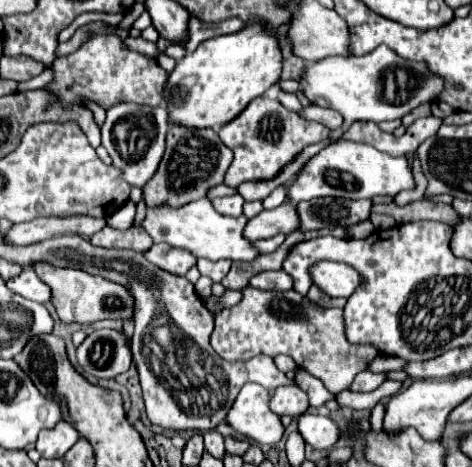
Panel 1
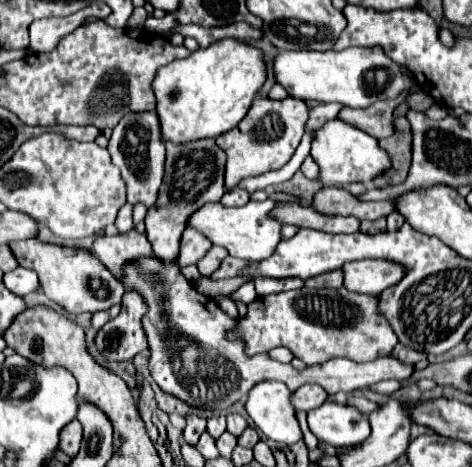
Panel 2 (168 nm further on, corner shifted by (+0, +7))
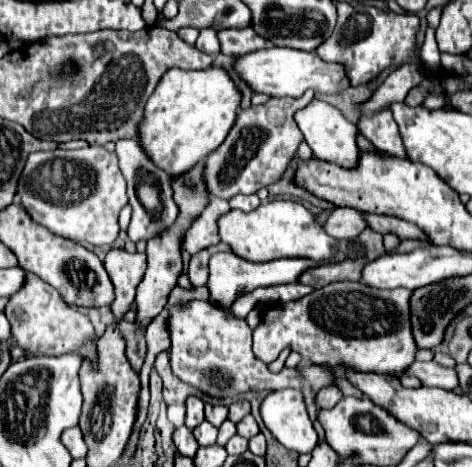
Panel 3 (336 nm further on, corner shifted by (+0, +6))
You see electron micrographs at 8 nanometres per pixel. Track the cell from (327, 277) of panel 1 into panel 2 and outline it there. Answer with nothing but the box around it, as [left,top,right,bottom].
[344,260,406,294]

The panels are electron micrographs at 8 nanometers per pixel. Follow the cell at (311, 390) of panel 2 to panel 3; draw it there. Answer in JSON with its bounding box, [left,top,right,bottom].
[316,385,342,409]

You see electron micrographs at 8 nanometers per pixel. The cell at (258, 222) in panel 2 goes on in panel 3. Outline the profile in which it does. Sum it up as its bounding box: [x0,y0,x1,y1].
[218,199,354,263]

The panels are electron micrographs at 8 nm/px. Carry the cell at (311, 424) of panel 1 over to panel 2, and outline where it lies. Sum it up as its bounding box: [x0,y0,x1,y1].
[308,402,370,448]

